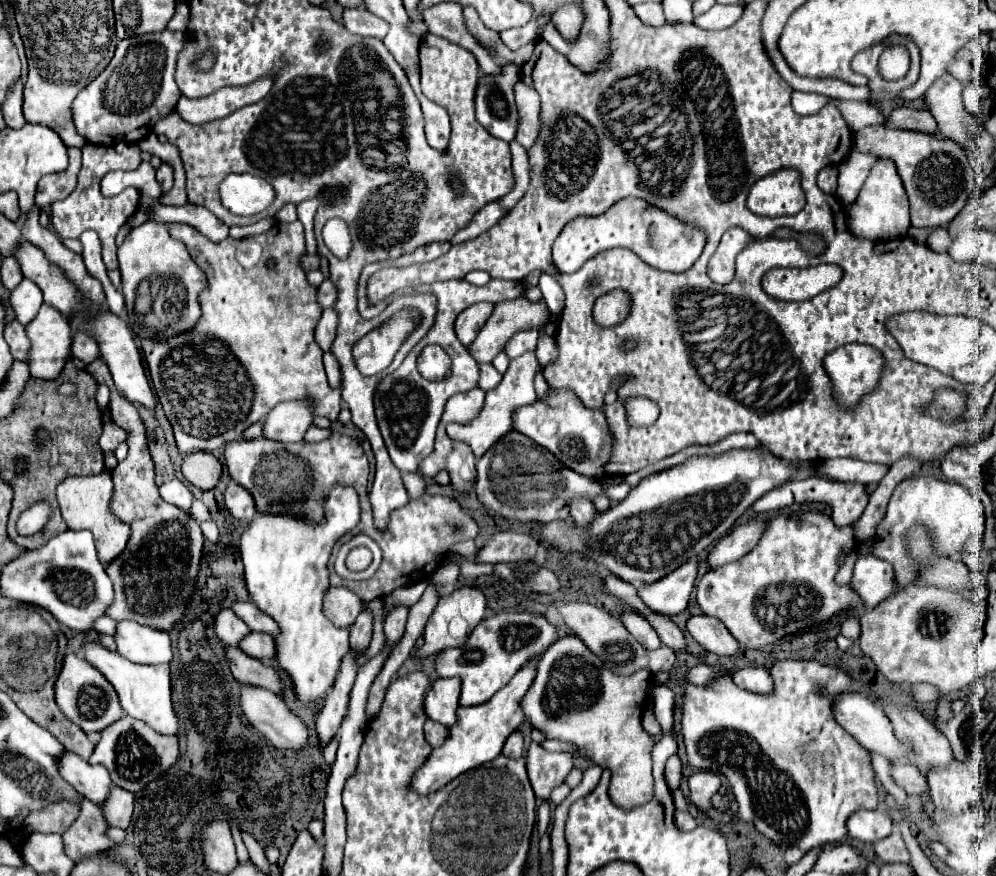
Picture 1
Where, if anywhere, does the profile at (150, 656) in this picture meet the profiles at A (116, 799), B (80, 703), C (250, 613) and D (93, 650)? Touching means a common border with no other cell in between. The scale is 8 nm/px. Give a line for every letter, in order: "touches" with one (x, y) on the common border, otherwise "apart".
A: apart
B: apart
C: apart
D: touches (140, 663)

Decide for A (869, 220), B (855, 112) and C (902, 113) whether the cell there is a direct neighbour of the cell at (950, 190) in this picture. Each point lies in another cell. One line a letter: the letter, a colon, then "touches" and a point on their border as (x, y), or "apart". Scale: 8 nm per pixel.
A: touches (901, 183)
B: touches (872, 125)
C: touches (915, 130)

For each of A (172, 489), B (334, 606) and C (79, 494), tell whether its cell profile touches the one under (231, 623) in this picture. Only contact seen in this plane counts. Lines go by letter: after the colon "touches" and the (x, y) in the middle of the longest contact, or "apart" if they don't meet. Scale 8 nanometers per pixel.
A: apart
B: apart
C: apart

